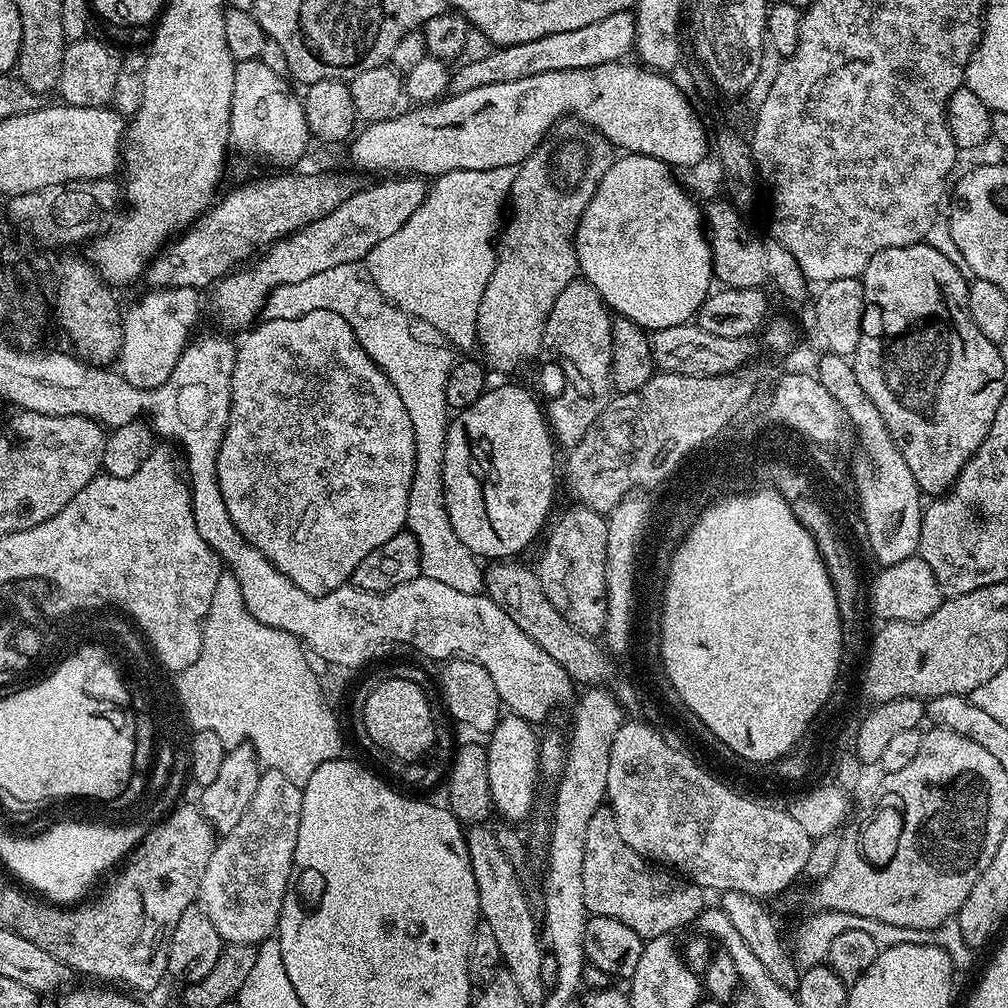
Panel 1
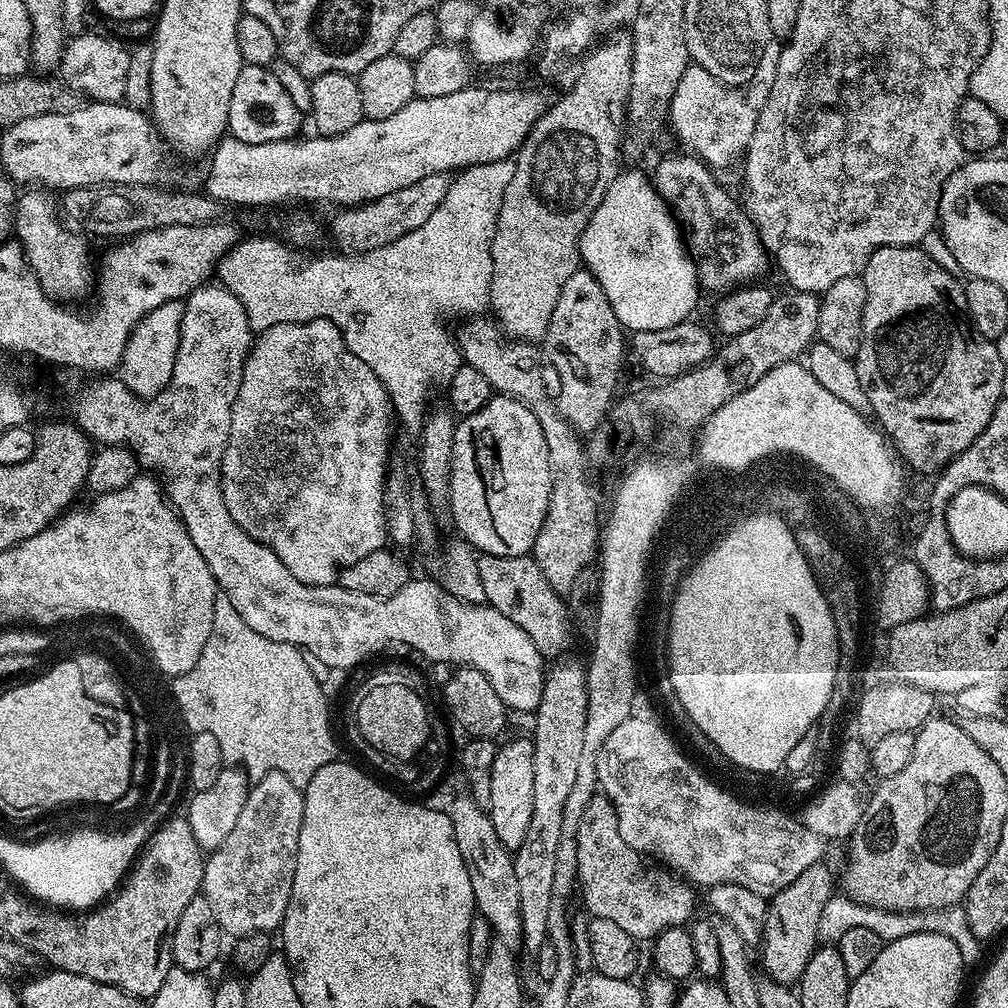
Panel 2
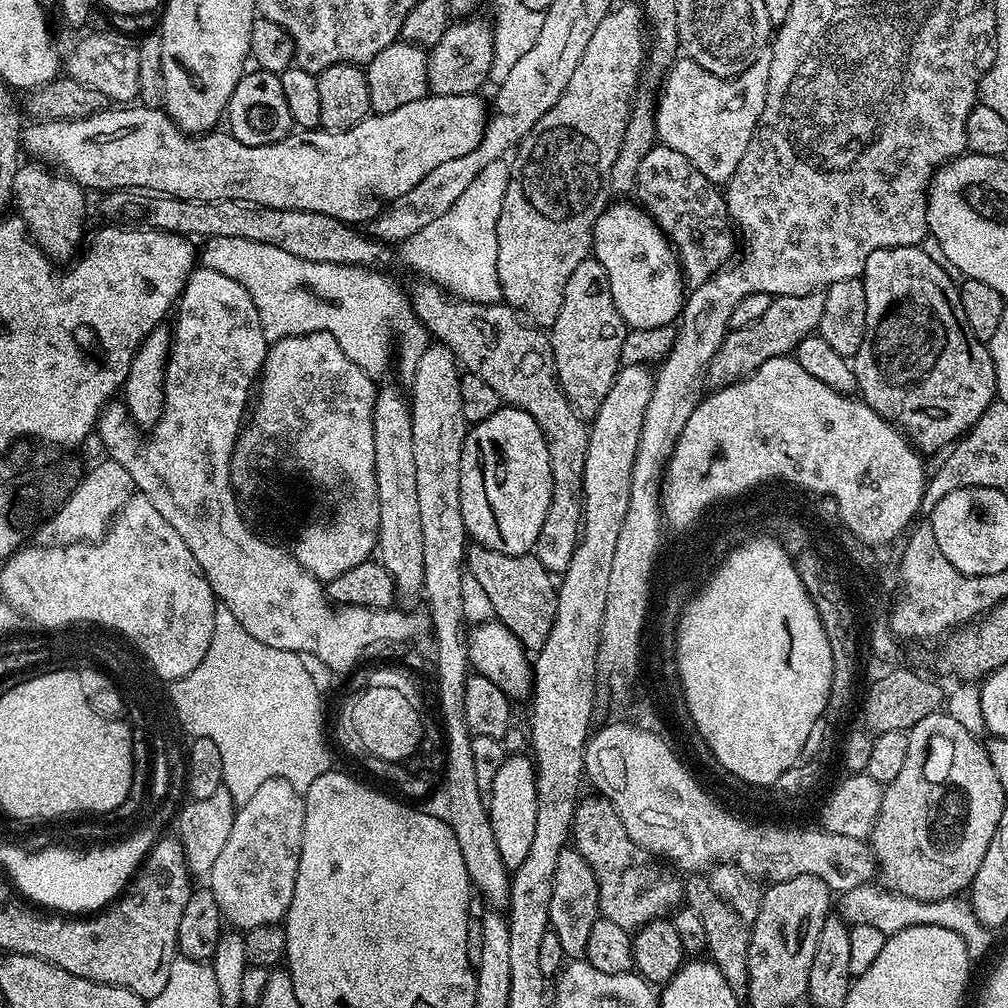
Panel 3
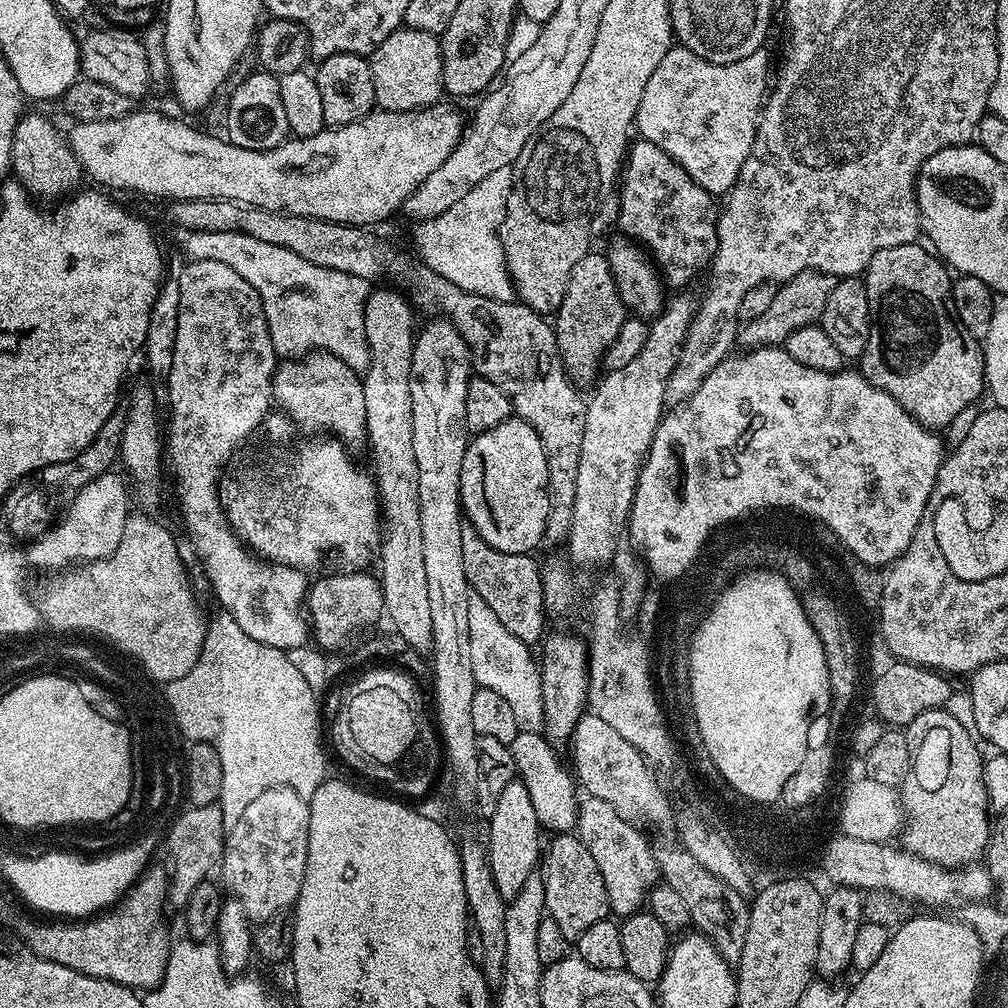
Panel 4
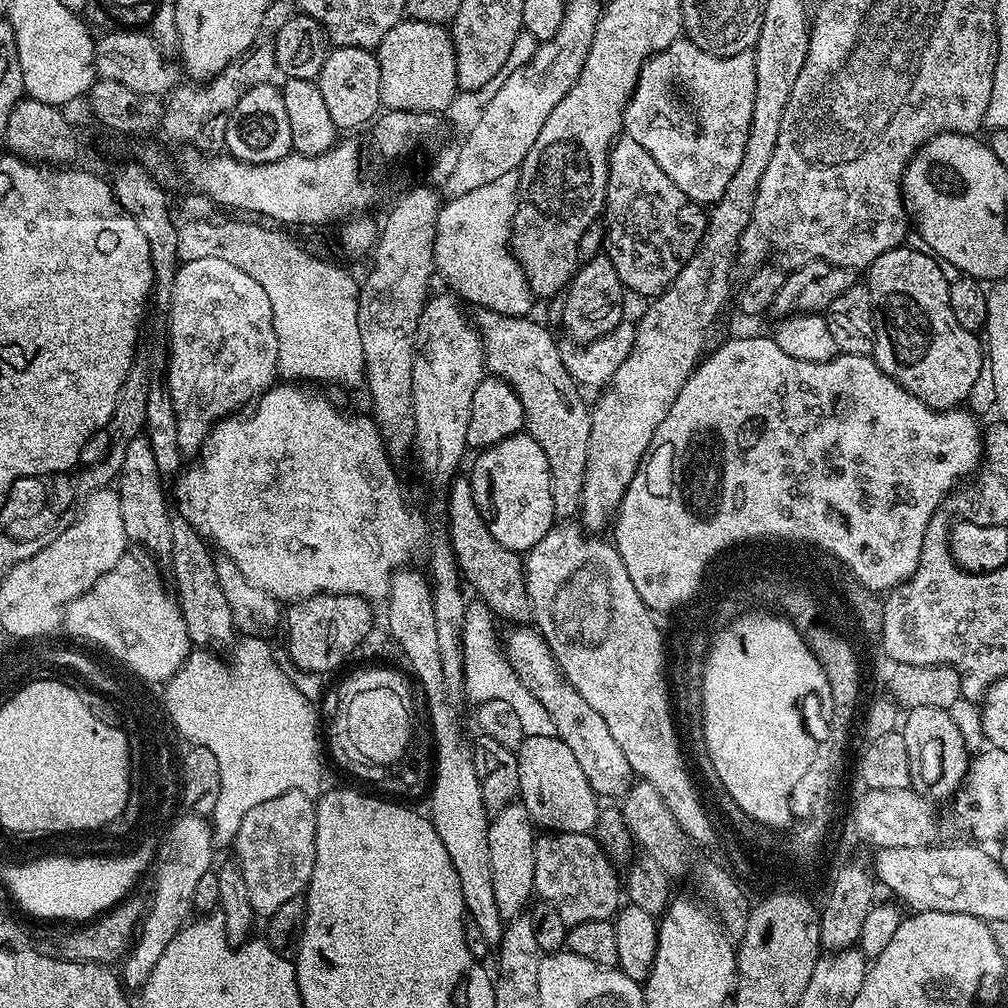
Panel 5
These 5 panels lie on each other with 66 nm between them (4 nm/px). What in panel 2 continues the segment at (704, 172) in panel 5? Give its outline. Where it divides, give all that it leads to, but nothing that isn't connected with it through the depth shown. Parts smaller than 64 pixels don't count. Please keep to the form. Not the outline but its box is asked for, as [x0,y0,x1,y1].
[666,58,777,169]

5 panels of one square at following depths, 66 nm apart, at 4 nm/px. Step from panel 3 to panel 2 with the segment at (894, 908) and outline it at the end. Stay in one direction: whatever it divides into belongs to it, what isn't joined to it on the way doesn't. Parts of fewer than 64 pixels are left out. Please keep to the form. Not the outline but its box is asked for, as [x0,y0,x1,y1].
[818,894,982,966]

